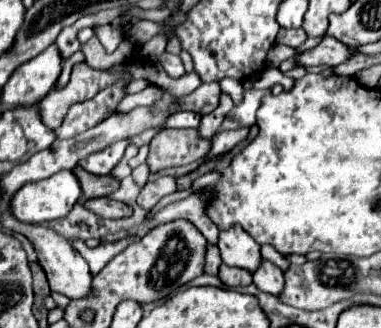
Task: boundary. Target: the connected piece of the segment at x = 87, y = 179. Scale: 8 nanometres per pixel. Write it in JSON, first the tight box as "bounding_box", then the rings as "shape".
{"bounding_box":[73,167,119,199],"shape":[[[75,167],[73,169],[79,185],[81,185],[81,191],[83,191],[83,199],[95,199],[95,197],[107,197],[111,195],[117,187],[119,187],[119,181],[111,175],[105,175],[105,177],[99,177],[99,175],[91,175],[87,173],[83,167]]]}

